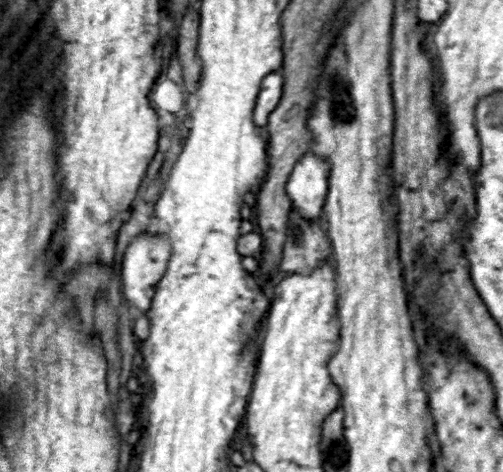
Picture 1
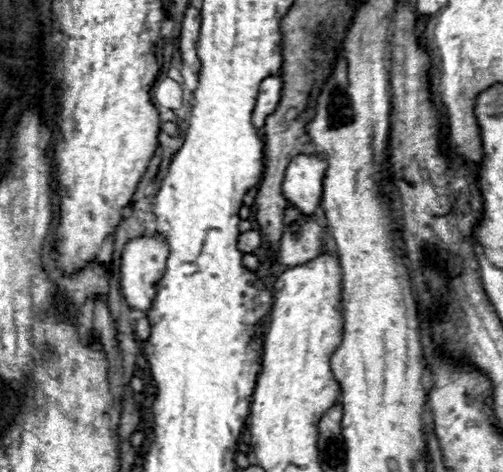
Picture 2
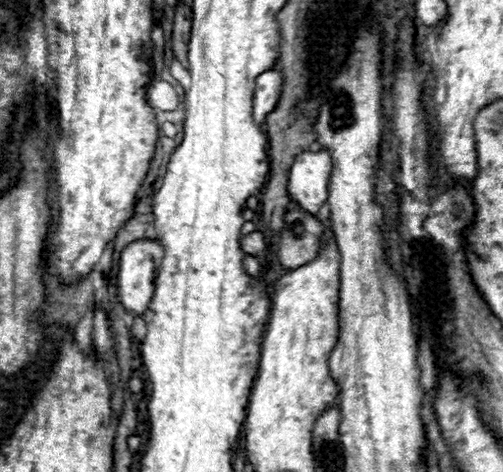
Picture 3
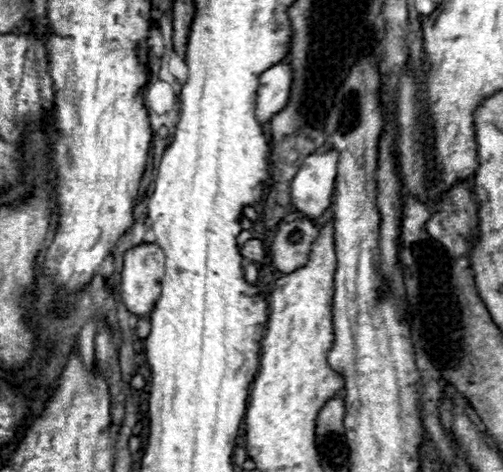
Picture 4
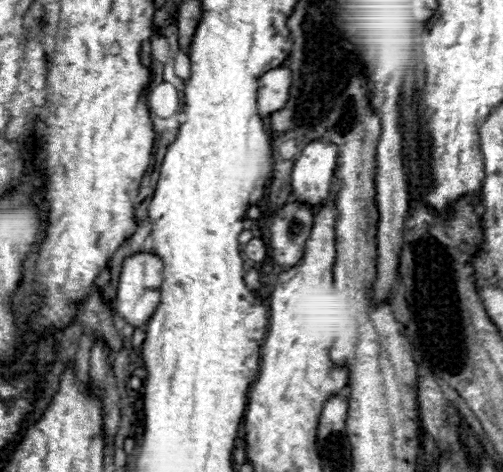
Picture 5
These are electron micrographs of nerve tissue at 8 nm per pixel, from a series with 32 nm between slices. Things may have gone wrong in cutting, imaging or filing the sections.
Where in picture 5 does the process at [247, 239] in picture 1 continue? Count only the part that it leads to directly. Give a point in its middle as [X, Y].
[256, 251]

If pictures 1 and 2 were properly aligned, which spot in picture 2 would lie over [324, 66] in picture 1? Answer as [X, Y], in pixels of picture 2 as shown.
[323, 70]

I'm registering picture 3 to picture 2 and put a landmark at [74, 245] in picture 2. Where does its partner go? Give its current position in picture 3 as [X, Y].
[77, 248]

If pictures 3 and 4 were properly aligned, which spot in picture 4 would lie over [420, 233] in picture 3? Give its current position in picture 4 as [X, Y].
[422, 236]

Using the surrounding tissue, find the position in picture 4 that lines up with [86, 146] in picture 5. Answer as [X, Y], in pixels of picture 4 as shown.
[88, 149]

